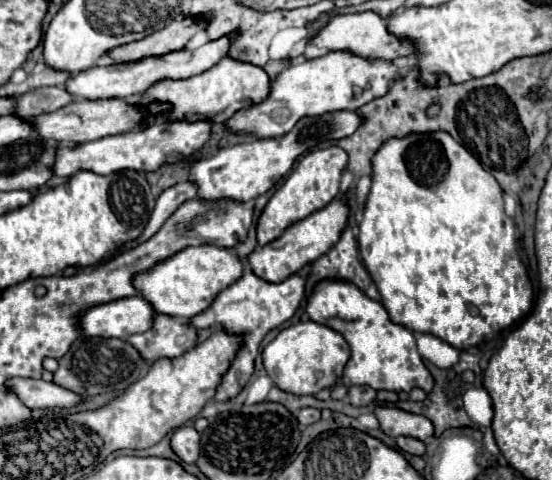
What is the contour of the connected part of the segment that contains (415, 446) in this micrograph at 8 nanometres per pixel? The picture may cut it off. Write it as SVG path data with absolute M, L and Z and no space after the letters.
M397 437L397 447L405 453L425 457L425 443L423 441L417 441L417 439L411 439L411 437Z

